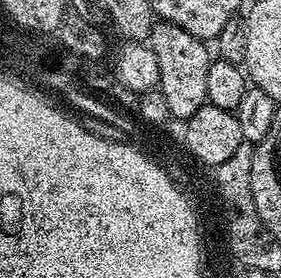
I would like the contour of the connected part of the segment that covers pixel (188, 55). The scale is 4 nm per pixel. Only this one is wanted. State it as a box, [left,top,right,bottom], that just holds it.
[146,21,210,120]

